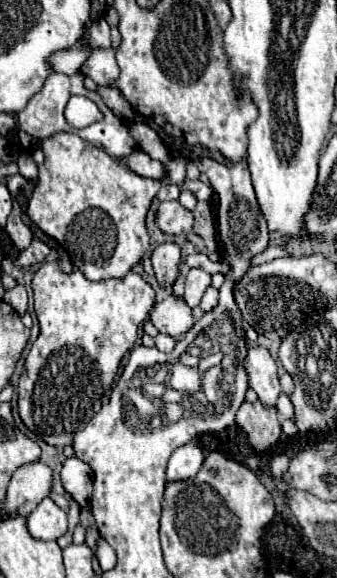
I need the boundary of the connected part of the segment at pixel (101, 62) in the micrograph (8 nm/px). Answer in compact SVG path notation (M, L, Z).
M91 47L89 57L85 59L85 63L81 67L81 73L85 77L91 77L101 87L111 87L115 83L115 79L119 77L115 51L111 47L107 47L107 49Z

